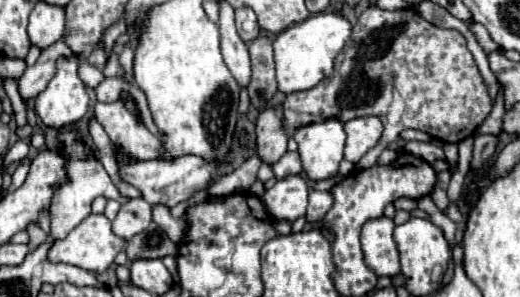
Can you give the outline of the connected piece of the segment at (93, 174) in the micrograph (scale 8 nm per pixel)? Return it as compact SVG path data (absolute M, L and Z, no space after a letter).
M75 129L71 131L63 131L59 135L59 141L63 143L63 149L71 155L71 161L67 165L67 171L69 171L69 183L57 187L57 193L55 193L55 201L51 205L51 235L55 239L65 239L67 233L77 227L89 213L91 213L91 203L95 197L103 195L107 199L119 199L119 193L117 189L113 187L109 175L105 173L103 165L93 157L93 149L89 145L85 145L81 139L79 139L79 133Z

